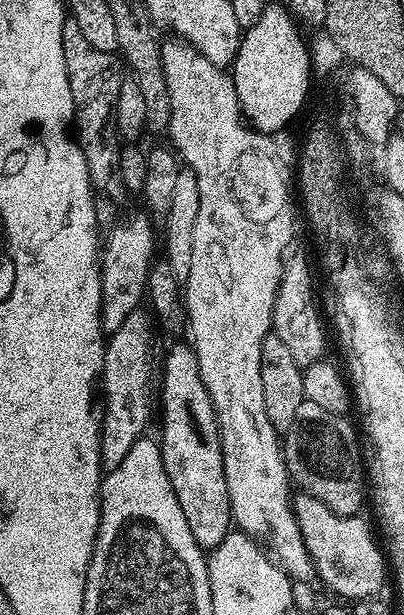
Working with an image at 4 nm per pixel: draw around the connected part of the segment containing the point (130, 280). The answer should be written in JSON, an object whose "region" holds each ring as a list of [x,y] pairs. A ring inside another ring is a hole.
{"region":[[[147,212],[132,213],[128,218],[117,220],[112,232],[107,234],[100,254],[100,326],[111,335],[126,323],[126,315],[141,308],[148,288],[148,271],[154,260],[152,251],[158,247],[158,233],[152,230],[153,218]]]}

